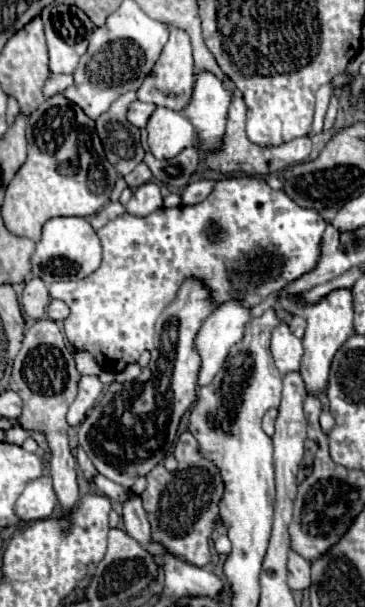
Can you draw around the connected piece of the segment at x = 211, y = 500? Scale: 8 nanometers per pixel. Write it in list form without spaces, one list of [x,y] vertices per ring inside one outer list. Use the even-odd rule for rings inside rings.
[[[183,432],[175,446],[177,472],[167,472],[163,466],[157,466],[147,474],[147,488],[141,494],[143,508],[151,522],[153,538],[167,546],[173,554],[187,560],[195,566],[205,566],[211,562],[209,536],[217,524],[217,504],[223,496],[223,482],[219,478],[219,470],[211,466],[211,462],[199,458],[195,438],[191,432]],[[199,468],[207,468],[207,474]]]

